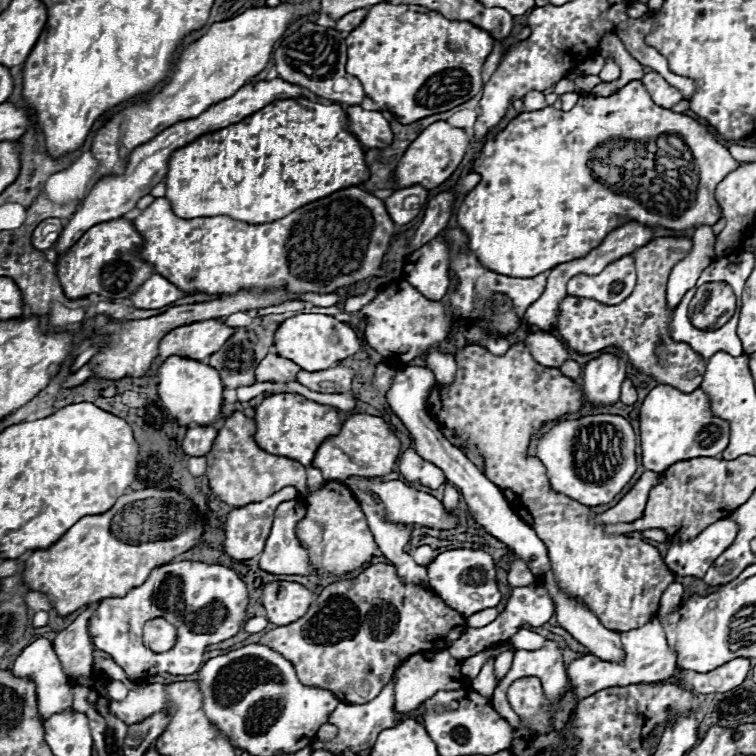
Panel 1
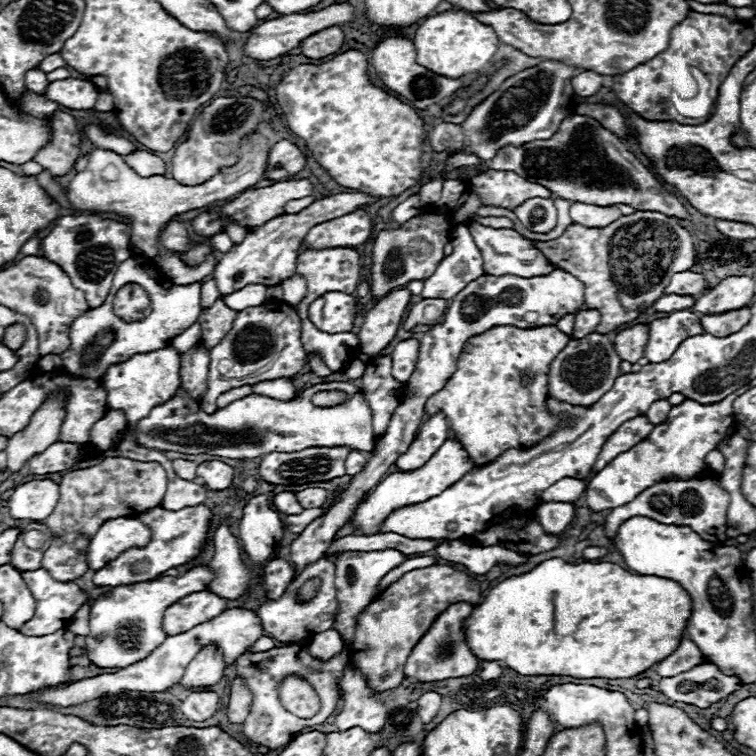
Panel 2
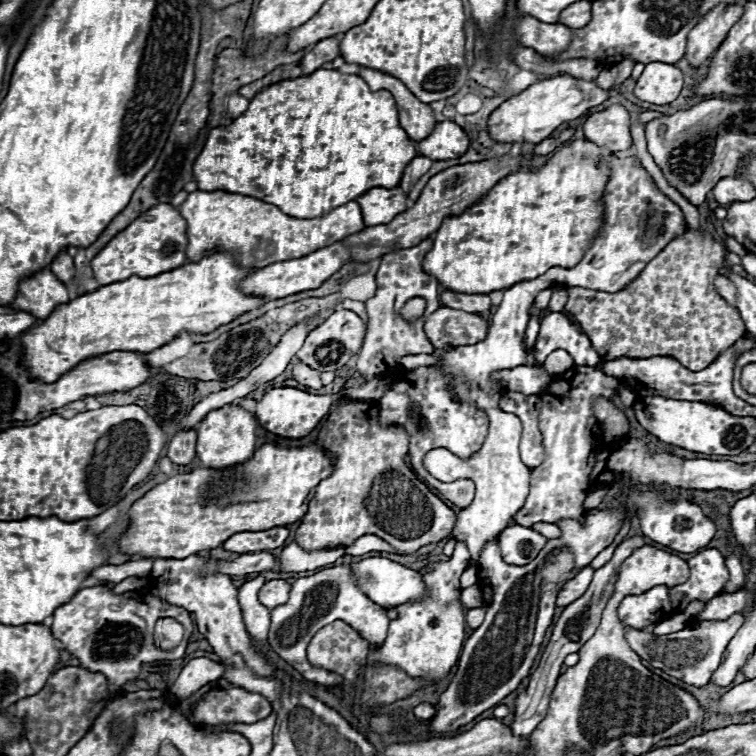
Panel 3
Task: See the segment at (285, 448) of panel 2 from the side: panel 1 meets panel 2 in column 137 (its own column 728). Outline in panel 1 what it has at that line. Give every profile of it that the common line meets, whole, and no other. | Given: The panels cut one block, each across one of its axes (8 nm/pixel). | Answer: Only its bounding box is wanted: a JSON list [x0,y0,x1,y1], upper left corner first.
[640,386,730,472]

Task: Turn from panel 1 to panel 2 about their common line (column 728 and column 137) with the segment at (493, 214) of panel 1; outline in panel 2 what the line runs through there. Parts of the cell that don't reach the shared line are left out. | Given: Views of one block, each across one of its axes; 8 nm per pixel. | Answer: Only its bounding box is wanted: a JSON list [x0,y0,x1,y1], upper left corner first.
[124,152,166,176]

